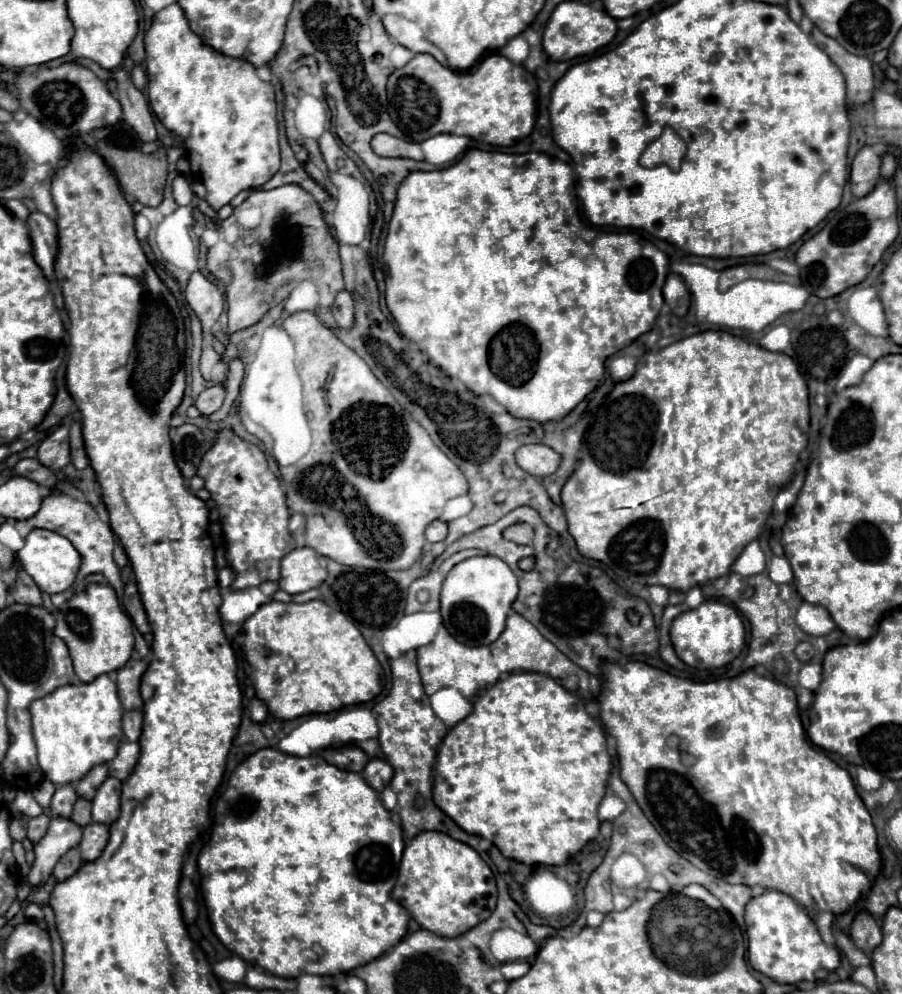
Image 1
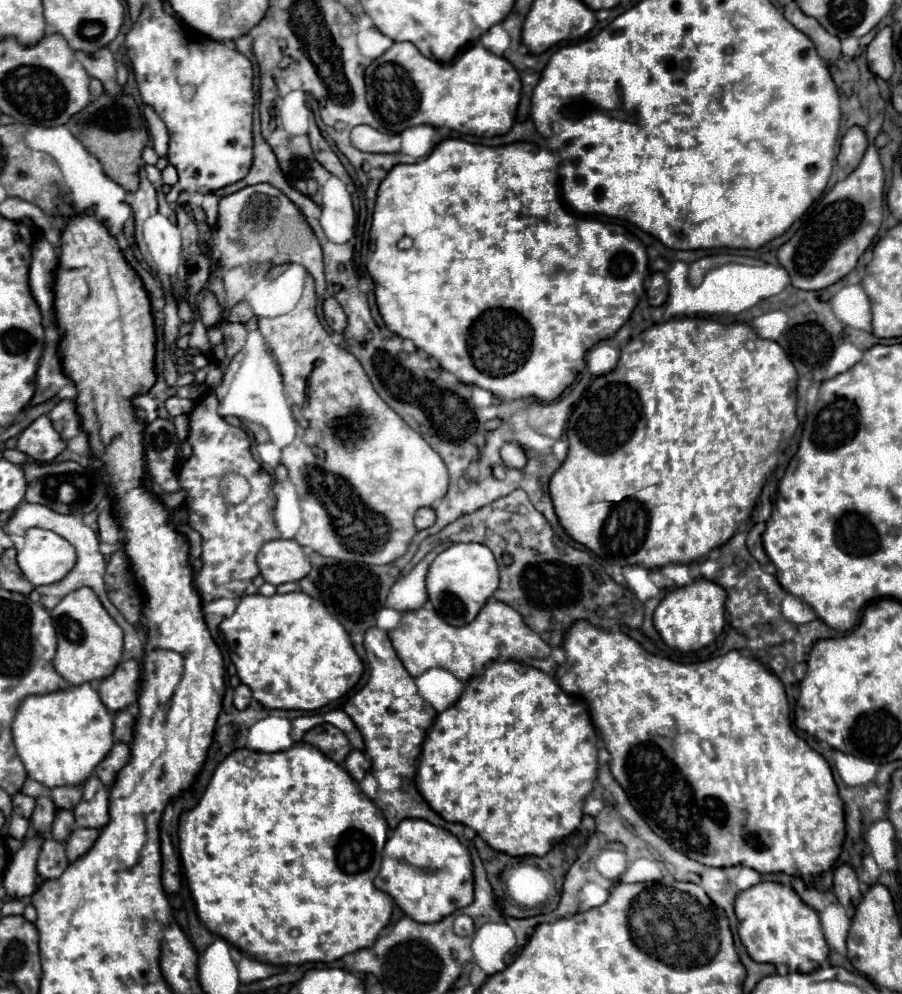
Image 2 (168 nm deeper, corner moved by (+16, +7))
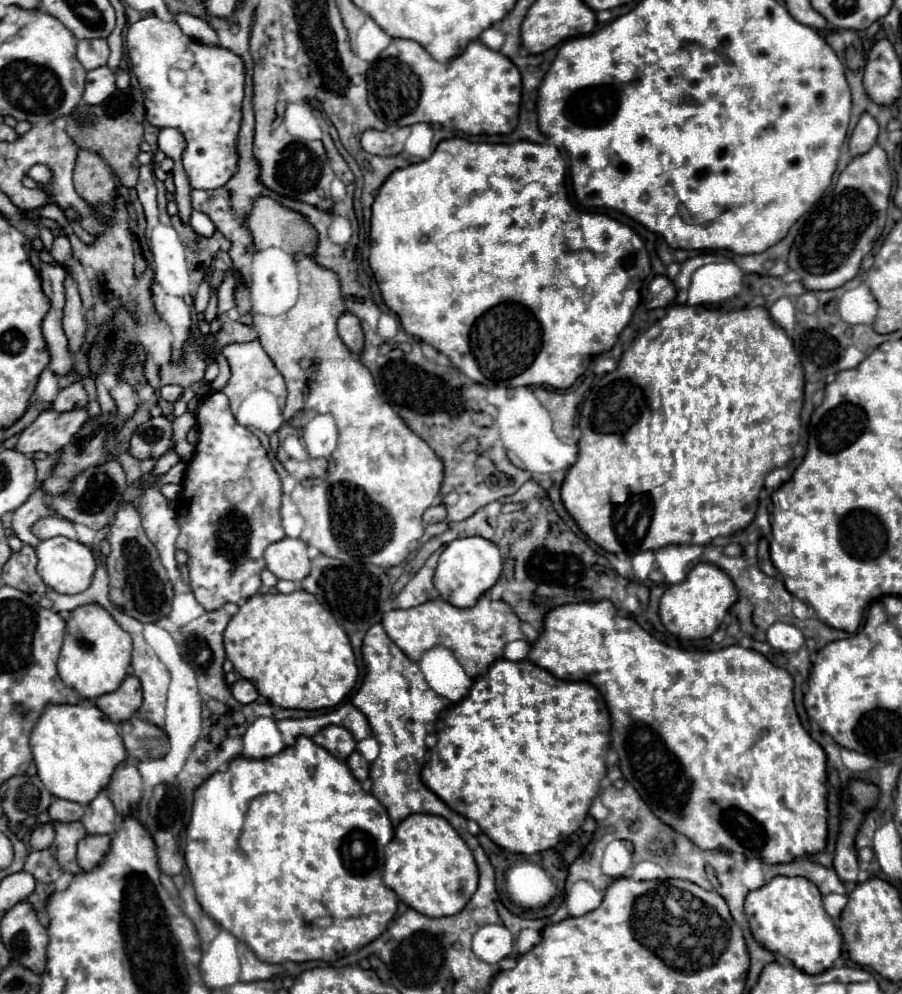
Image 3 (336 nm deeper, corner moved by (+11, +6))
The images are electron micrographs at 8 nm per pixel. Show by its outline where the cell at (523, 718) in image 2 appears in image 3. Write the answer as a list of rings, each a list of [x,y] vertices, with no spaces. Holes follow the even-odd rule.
[[[503,658],[503,660],[497,660],[487,670],[485,676],[481,676],[473,682],[473,688],[471,688],[469,696],[465,700],[461,700],[461,706],[455,704],[447,712],[447,716],[443,720],[443,728],[437,732],[437,746],[429,752],[429,762],[421,770],[421,778],[425,782],[425,786],[429,786],[429,790],[435,792],[451,810],[465,816],[467,820],[475,820],[481,826],[481,830],[497,846],[501,846],[509,852],[515,852],[515,854],[535,854],[535,852],[543,852],[547,848],[557,846],[563,838],[571,836],[573,832],[577,832],[581,828],[581,824],[585,822],[585,816],[589,812],[589,806],[599,792],[601,780],[605,778],[605,772],[607,772],[607,766],[605,766],[607,748],[609,748],[609,712],[607,712],[605,700],[601,698],[597,688],[593,688],[587,682],[575,684],[575,682],[559,680],[553,674],[549,674],[547,670],[533,664],[531,660],[511,662],[511,660]]]

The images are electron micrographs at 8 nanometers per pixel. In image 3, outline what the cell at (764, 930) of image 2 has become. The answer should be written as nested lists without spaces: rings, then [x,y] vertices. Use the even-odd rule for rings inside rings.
[[[775,876],[765,886],[747,894],[745,914],[753,938],[763,948],[793,960],[793,964],[807,974],[829,970],[841,956],[841,934],[823,908],[821,892],[805,878]]]

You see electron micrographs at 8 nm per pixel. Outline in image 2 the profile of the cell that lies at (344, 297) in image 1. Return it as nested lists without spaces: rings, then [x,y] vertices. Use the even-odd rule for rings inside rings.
[[[328,297],[324,301],[324,317],[326,317],[326,321],[328,321],[328,325],[330,325],[332,331],[344,333],[344,329],[348,325],[348,317],[346,317],[344,309],[340,307],[340,303],[334,297]]]

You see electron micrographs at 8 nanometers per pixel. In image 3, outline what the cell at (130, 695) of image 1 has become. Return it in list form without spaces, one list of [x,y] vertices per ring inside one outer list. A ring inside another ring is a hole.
[[[129,674],[121,686],[115,692],[103,694],[95,700],[95,704],[105,710],[107,718],[115,724],[121,724],[125,720],[129,720],[139,708],[141,708],[141,682],[137,676]]]

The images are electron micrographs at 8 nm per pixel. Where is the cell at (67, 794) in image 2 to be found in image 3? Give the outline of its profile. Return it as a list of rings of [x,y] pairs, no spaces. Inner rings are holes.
[[[55,798],[49,806],[49,816],[53,822],[73,822],[73,820],[81,820],[83,816],[83,804],[71,802],[71,800],[63,800],[63,798]]]

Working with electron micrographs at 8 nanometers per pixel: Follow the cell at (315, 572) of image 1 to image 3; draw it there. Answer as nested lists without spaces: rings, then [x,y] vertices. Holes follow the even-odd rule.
[[[283,538],[265,550],[267,568],[279,580],[303,580],[311,572],[307,544],[295,538]]]

